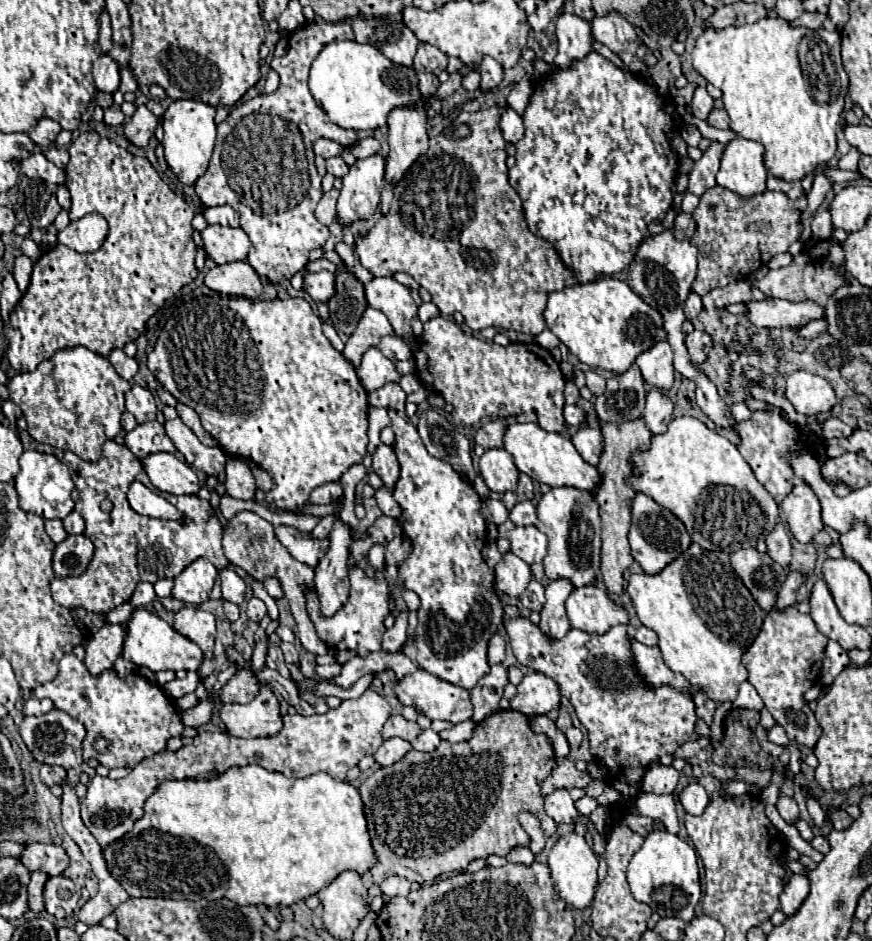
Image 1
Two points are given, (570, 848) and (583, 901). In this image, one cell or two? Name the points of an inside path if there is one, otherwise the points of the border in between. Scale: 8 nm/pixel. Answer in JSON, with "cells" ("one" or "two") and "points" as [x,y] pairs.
{"cells":"one","points":[[575,875]]}

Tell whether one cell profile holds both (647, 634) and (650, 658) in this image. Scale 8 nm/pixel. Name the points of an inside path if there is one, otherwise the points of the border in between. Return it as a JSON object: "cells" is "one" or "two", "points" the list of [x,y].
{"cells":"two","points":[[631,636],[635,638],[635,640],[638,640],[639,642],[645,644],[645,646],[658,647]]}

